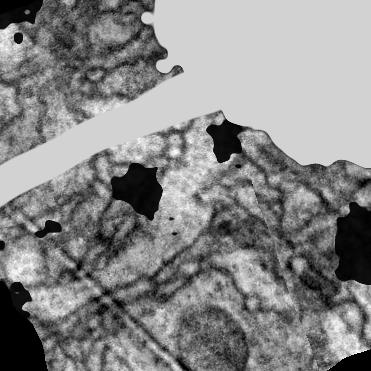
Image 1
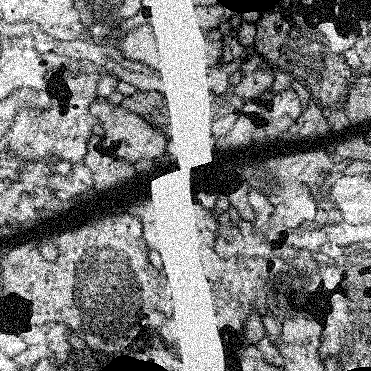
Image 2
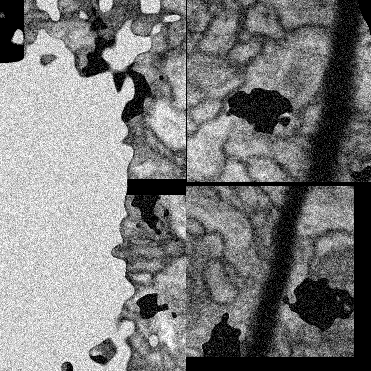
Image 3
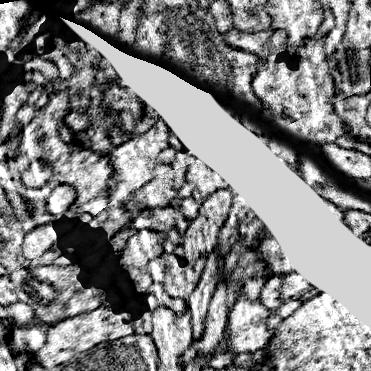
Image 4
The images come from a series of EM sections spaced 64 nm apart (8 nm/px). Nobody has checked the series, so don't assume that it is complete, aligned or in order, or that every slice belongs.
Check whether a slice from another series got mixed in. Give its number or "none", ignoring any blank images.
none

